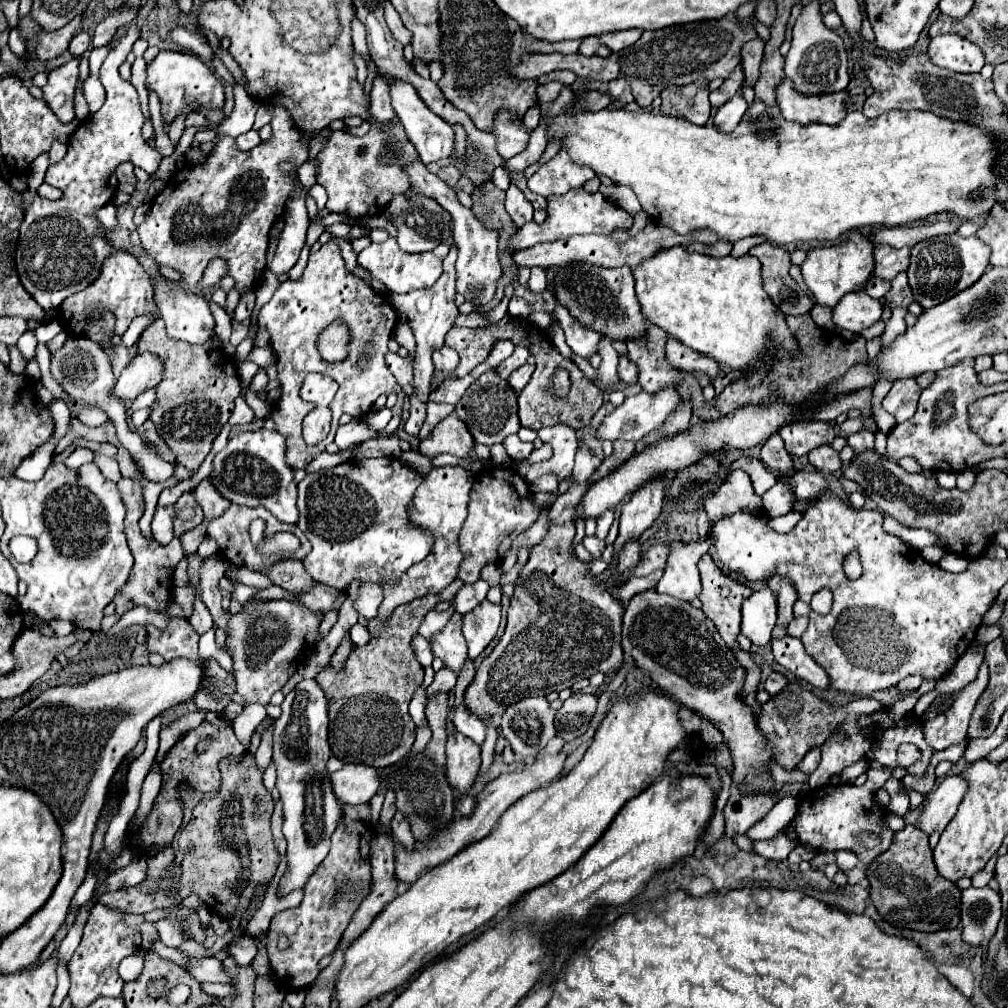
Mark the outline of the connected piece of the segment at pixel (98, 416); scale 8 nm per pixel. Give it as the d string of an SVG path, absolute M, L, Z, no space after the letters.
M100 408L82 409L79 420L88 427L98 427L108 419L107 414Z

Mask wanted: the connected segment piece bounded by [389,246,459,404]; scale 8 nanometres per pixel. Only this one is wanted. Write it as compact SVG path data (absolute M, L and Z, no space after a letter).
M451 246L447 258L443 260L443 276L429 288L429 290L413 290L407 294L391 294L389 302L395 306L399 314L405 314L409 318L409 326L413 330L417 348L415 348L415 360L413 360L413 386L415 396L427 404L431 394L431 376L433 376L433 360L431 354L445 344L445 334L453 328L455 318L459 316L459 310L455 306L455 260L457 260L457 248Z

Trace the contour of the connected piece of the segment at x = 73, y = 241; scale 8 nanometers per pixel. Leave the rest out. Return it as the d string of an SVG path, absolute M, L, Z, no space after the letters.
M133 20L127 24L127 34L121 40L113 38L109 42L111 52L101 66L101 82L107 90L107 100L99 112L83 120L69 140L67 156L59 164L49 166L45 174L45 182L61 188L65 196L61 200L37 196L23 218L21 236L15 250L15 266L17 274L21 274L19 280L23 288L45 310L59 308L65 298L85 290L85 286L99 276L101 264L111 252L113 244L105 238L105 228L95 218L95 210L111 202L115 194L115 168L123 162L131 162L151 176L159 168L161 154L155 148L149 148L141 138L141 126L145 118L139 108L137 90L131 82L125 82L119 76L119 66L125 62L137 38L137 20Z

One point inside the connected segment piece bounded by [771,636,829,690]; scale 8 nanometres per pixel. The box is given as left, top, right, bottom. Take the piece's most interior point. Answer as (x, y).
(788, 651)

